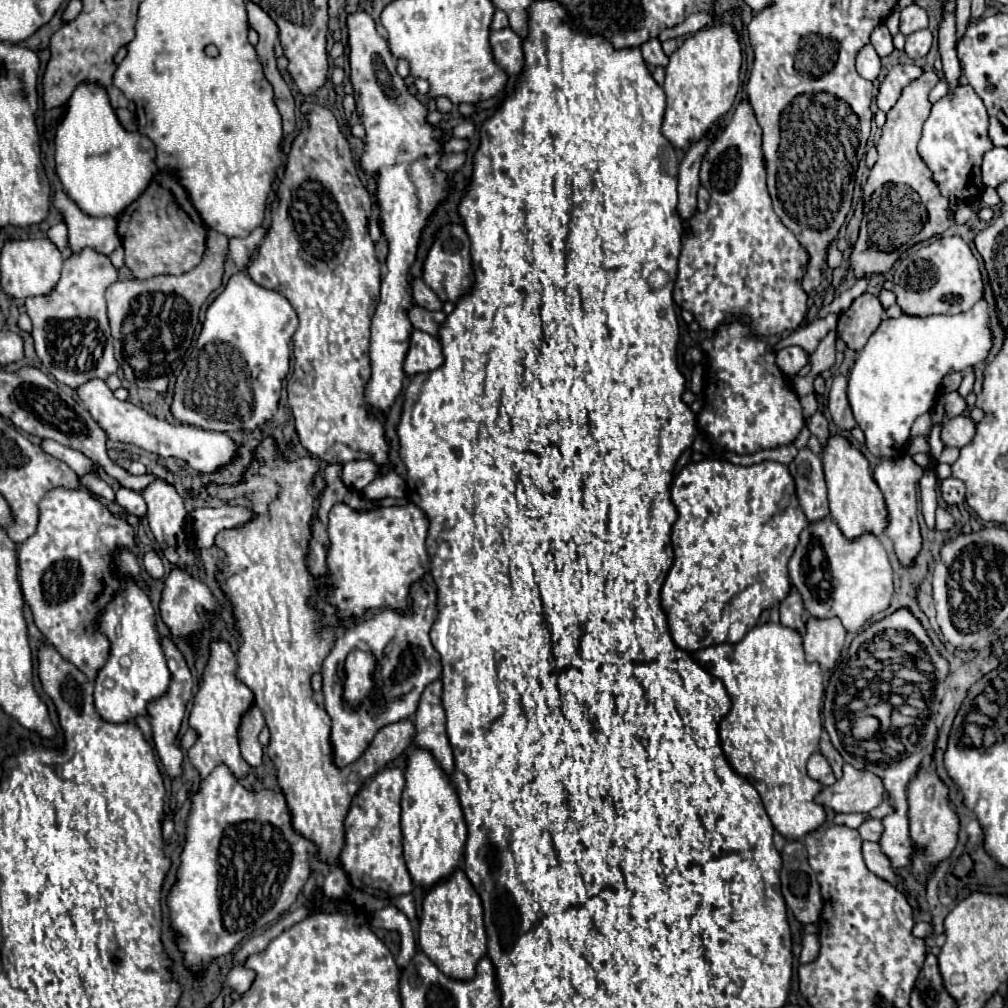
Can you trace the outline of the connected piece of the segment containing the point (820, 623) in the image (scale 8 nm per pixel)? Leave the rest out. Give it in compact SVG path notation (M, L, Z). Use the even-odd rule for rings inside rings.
M808 619L808 631L804 635L804 651L806 651L806 659L808 663L818 663L822 667L822 671L830 671L834 669L834 665L838 663L840 655L842 655L842 647L844 647L844 637L846 637L846 629L842 627L840 619Z

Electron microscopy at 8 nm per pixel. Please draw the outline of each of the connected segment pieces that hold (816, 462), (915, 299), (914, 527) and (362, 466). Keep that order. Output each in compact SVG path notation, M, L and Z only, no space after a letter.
M802 447L794 461L788 465L788 469L794 477L798 501L808 521L816 523L816 519L828 519L828 489L824 483L824 469L820 457L814 455L808 447Z
M942 237L896 263L894 293L906 315L954 315L970 311L982 299L982 275L970 247L960 237Z
M902 455L900 459L884 459L874 469L874 481L882 489L886 505L888 505L888 513L890 513L890 525L886 527L886 535L894 541L894 551L900 563L904 565L908 565L922 547L922 537L920 537L920 529L916 521L916 505L918 505L916 483L920 481L922 473L924 469L918 463L914 463L910 455Z
M352 461L342 467L340 479L344 479L344 485L354 491L362 491L368 483L372 483L378 477L378 467L372 461Z

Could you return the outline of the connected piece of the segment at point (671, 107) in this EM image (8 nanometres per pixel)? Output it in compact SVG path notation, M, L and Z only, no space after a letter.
M712 25L684 39L684 43L670 55L666 67L666 81L662 85L666 93L666 115L662 133L680 149L686 149L692 141L700 139L720 117L728 113L734 103L740 85L742 49L738 33L732 25Z

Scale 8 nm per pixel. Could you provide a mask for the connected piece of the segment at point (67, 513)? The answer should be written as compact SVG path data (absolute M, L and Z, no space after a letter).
M56 487L48 491L40 501L40 523L36 533L20 545L18 553L18 569L20 569L20 585L22 593L32 609L34 625L42 633L44 641L54 645L62 659L68 659L76 665L90 681L96 681L100 667L104 667L108 659L110 645L108 637L98 629L98 617L104 607L126 587L126 581L116 575L114 557L120 549L132 551L134 529L126 519L114 517L98 499L90 497L86 489L62 489Z

